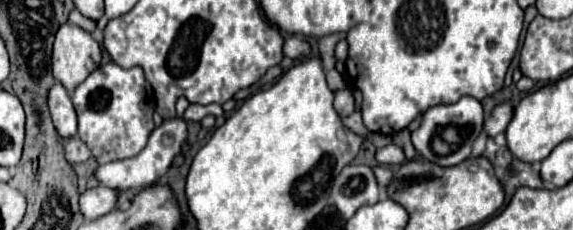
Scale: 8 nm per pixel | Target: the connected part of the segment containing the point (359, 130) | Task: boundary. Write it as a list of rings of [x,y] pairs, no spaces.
[[[353,113],[351,117],[345,117],[345,119],[343,119],[343,123],[345,123],[345,127],[347,127],[347,129],[351,129],[353,133],[367,137],[367,127],[363,125],[363,121],[361,121],[361,115],[359,115],[359,113]]]

